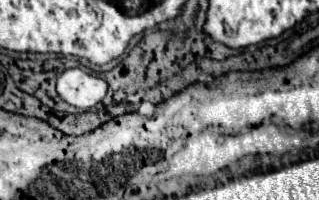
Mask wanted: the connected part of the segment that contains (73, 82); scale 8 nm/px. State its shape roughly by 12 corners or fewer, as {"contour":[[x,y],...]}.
{"contour":[[66,69],[56,91],[80,109],[98,105],[108,81],[90,71]]}

